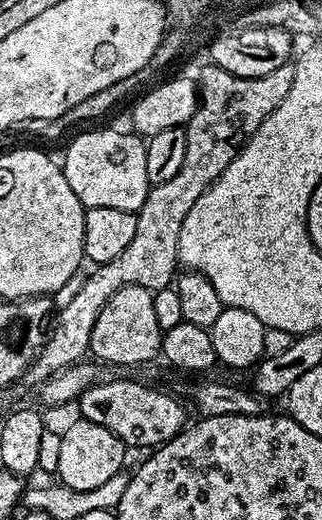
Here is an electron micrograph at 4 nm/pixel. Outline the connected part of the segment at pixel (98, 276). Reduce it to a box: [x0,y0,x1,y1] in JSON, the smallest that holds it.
[20,61,293,391]

